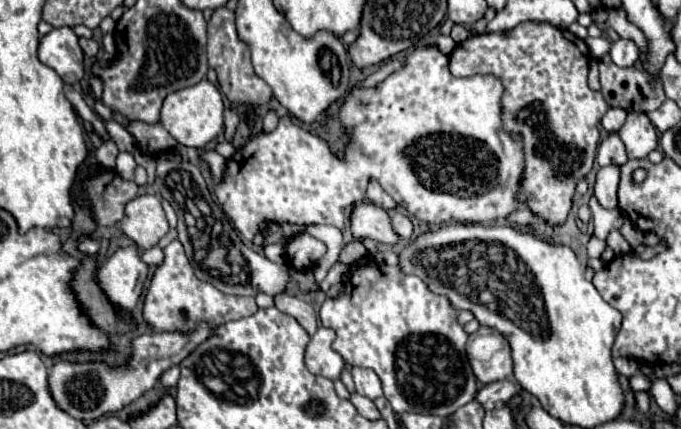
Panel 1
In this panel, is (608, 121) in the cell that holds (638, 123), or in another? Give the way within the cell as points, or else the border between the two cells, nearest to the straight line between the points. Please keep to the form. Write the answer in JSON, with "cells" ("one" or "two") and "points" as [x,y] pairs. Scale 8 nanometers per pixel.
{"cells":"two","points":[[618,132],[619,129],[625,124],[625,121],[627,120],[629,113]]}

